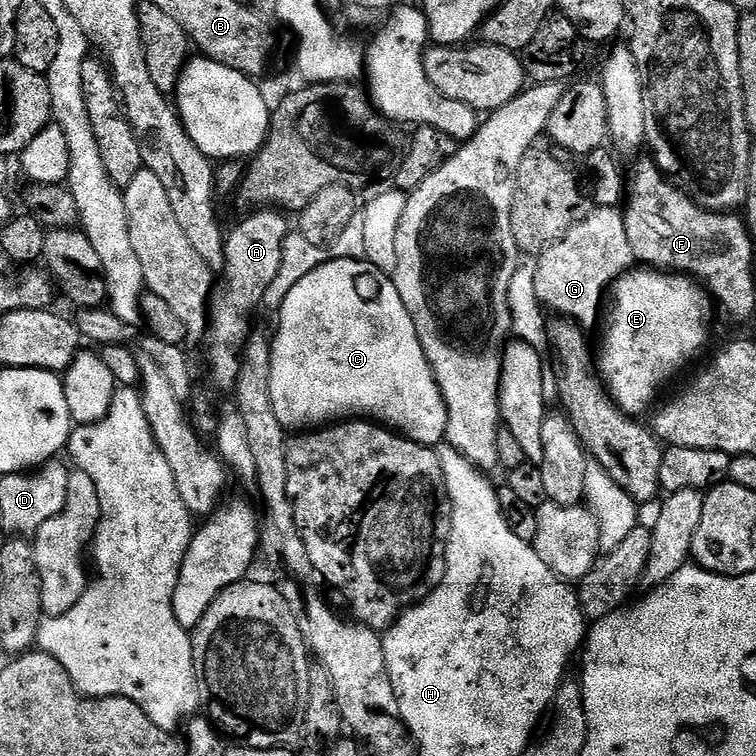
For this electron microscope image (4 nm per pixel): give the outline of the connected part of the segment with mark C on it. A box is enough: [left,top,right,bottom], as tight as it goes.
[270,258,448,446]

